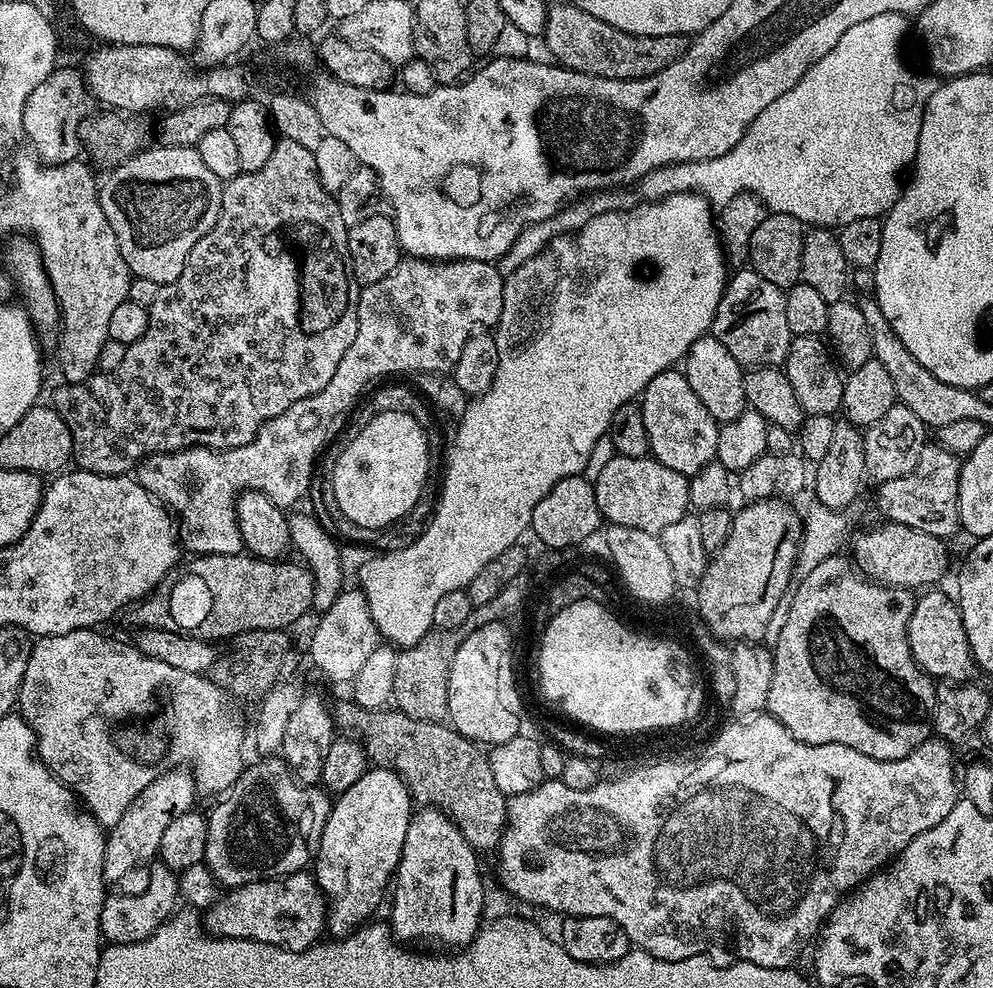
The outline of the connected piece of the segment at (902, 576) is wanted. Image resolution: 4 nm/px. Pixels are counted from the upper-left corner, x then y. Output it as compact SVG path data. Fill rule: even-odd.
M891 522L880 524L878 528L868 528L851 537L850 559L860 575L890 588L924 590L939 585L936 583L948 572L948 548L944 545L947 543L939 536L922 534L922 530L914 530L910 526Z

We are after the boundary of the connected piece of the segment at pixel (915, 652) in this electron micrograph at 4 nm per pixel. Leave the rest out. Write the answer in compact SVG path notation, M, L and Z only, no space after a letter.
M928 590L917 599L914 610L910 614L908 623L908 641L912 657L918 662L920 669L928 676L940 682L968 682L973 679L974 661L970 642L966 638L966 630L962 626L962 614L960 613L959 603L951 595L943 596L940 590Z

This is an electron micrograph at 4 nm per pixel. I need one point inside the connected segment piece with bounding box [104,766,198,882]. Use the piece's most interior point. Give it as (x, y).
(137, 837)

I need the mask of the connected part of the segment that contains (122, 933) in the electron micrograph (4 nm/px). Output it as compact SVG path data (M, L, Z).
M159 862L153 863L148 870L148 885L141 892L124 892L121 896L109 895L105 899L100 919L100 935L108 944L142 942L150 938L150 934L154 934L154 930L158 930L158 926L162 926L165 920L177 911L180 900L177 873Z

